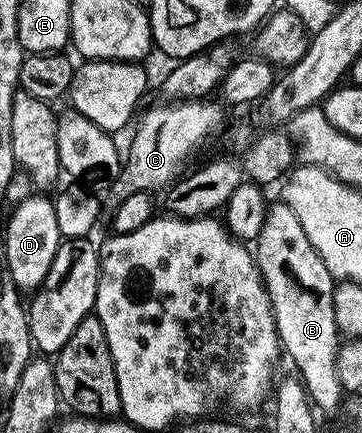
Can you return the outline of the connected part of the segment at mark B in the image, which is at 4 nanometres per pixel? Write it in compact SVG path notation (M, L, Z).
M274 201L265 212L263 228L255 239L255 257L261 279L265 282L267 296L271 300L271 308L277 325L277 335L281 341L281 349L297 365L296 373L305 383L309 400L322 415L336 415L343 399L341 381L337 375L337 351L339 349L339 333L336 328L334 305L332 304L334 276L327 270L327 265L319 256L319 252L311 246L310 240L303 232L299 219L284 202Z

